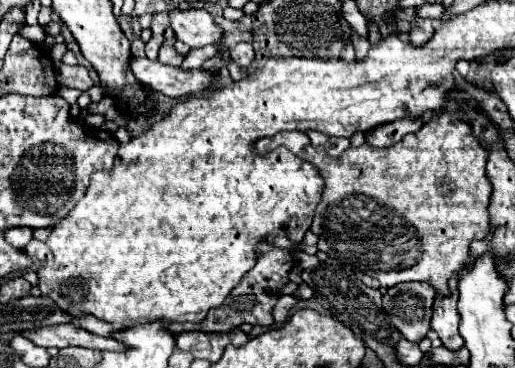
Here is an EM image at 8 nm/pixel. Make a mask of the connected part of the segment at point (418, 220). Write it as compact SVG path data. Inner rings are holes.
M440 114L440 116L434 116L430 122L422 124L422 128L418 132L412 132L412 134L404 136L404 140L396 142L394 146L388 146L388 148L374 148L370 144L362 144L358 148L352 148L350 146L338 158L328 156L322 148L313 147L307 134L300 131L281 131L273 137L260 138L258 142L254 142L254 150L260 152L260 154L272 152L272 150L280 147L285 147L299 158L312 162L318 168L318 172L320 172L320 176L324 180L322 198L320 198L320 202L316 206L316 214L312 218L312 226L310 226L310 230L320 238L318 240L318 250L322 250L330 258L336 258L338 262L350 266L354 272L364 272L364 274L376 278L382 284L382 288L390 288L390 286L400 284L400 282L428 282L428 284L434 286L434 290L440 296L448 296L450 294L450 290L448 290L450 276L456 274L456 272L462 274L468 268L468 256L470 256L470 244L472 244L472 240L480 240L480 238L484 238L488 234L488 200L490 200L490 194L492 194L492 184L488 182L486 170L484 170L488 152L472 136L470 124L464 122L462 118L458 118L456 114Z

